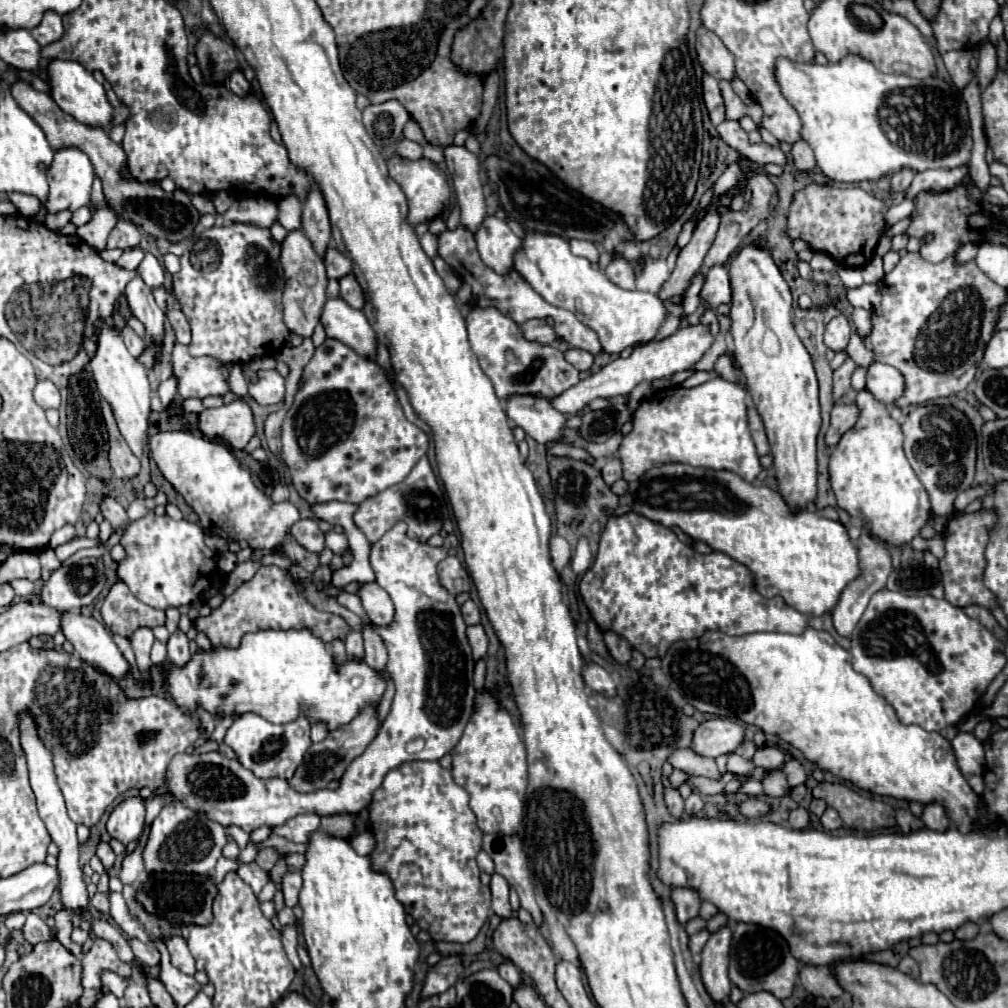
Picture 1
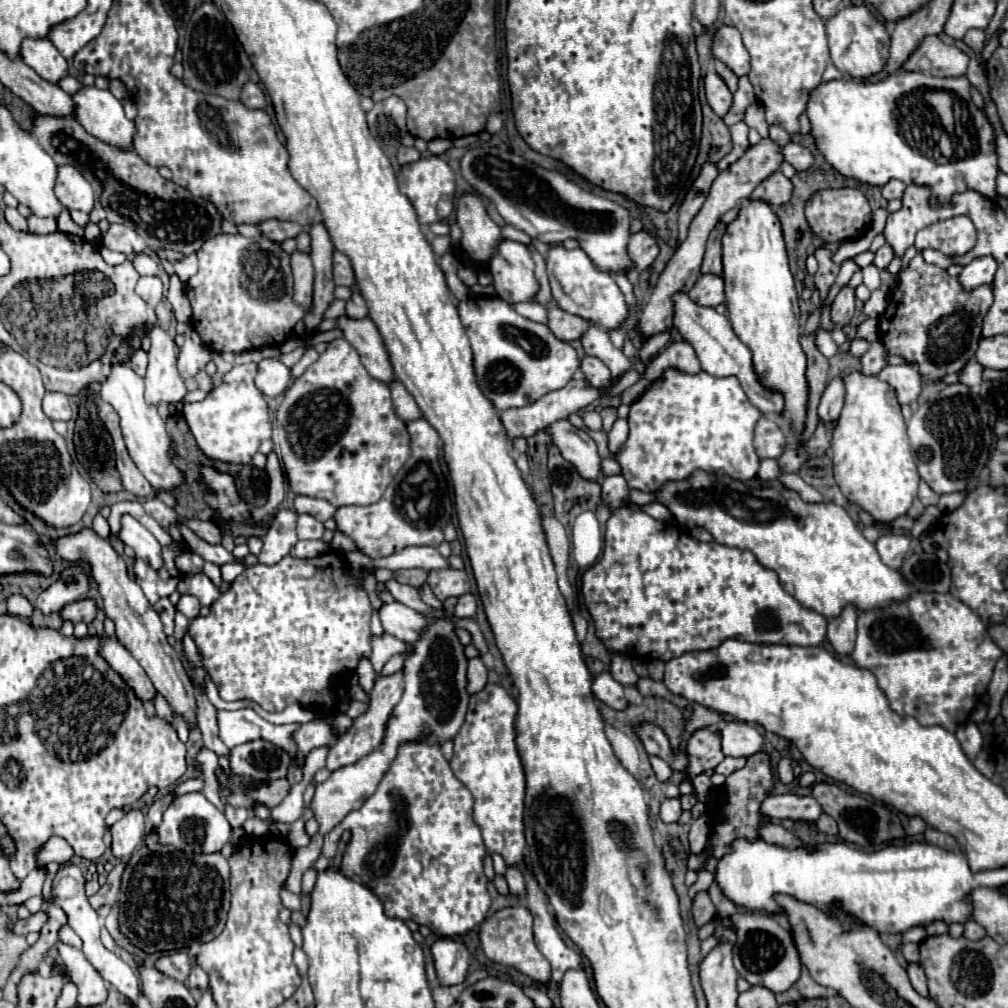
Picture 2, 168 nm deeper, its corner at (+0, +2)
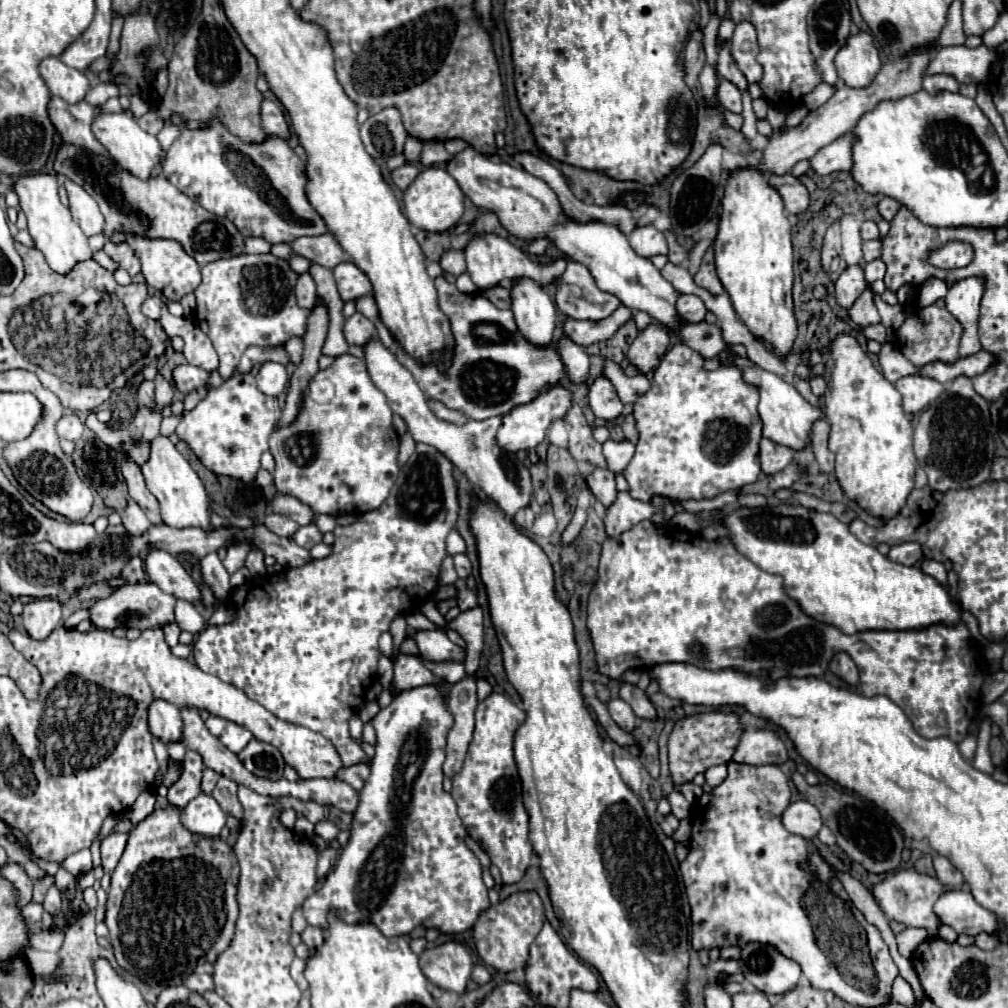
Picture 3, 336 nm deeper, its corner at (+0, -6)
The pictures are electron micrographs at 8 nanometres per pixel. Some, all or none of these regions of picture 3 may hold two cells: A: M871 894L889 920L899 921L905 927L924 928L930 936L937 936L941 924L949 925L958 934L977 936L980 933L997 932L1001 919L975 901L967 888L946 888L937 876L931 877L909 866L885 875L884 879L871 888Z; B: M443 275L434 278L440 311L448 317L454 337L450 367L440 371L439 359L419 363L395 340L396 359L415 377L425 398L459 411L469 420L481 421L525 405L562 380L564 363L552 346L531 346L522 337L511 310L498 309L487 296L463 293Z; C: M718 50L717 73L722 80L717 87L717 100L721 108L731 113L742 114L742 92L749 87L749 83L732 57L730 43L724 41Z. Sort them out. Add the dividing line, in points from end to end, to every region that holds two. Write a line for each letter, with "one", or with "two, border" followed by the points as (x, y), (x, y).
A: two, border (947, 889), (938, 897), (932, 907), (933, 912), (941, 923)
B: one
C: two, border (722, 79), (729, 80), (743, 91)

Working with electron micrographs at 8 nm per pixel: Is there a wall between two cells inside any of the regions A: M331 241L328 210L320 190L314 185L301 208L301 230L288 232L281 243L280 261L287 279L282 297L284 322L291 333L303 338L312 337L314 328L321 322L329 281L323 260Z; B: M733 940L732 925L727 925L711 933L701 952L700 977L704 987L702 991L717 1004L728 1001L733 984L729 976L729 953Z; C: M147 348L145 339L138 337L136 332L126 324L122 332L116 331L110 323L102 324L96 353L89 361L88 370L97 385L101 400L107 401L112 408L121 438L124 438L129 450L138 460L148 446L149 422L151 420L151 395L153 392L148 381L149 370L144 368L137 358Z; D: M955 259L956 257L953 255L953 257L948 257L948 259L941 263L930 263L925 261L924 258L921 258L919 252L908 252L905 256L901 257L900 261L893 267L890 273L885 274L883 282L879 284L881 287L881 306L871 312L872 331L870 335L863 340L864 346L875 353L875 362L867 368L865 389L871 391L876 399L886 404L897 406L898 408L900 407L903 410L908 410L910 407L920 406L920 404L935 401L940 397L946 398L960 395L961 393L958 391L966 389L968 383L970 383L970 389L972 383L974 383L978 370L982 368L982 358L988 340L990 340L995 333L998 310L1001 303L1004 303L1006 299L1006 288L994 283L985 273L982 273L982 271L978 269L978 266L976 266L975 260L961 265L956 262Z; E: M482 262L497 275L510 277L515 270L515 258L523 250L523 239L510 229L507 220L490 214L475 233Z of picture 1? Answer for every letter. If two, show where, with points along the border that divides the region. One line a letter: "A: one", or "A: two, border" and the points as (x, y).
A: two, border (301, 229), (311, 243), (312, 249), (322, 260)
B: one
C: two, border (121, 332), (120, 336), (125, 348), (136, 358)
D: two, border (875, 361), (878, 360), (891, 364), (904, 378), (903, 393), (894, 402), (894, 405)
E: one

